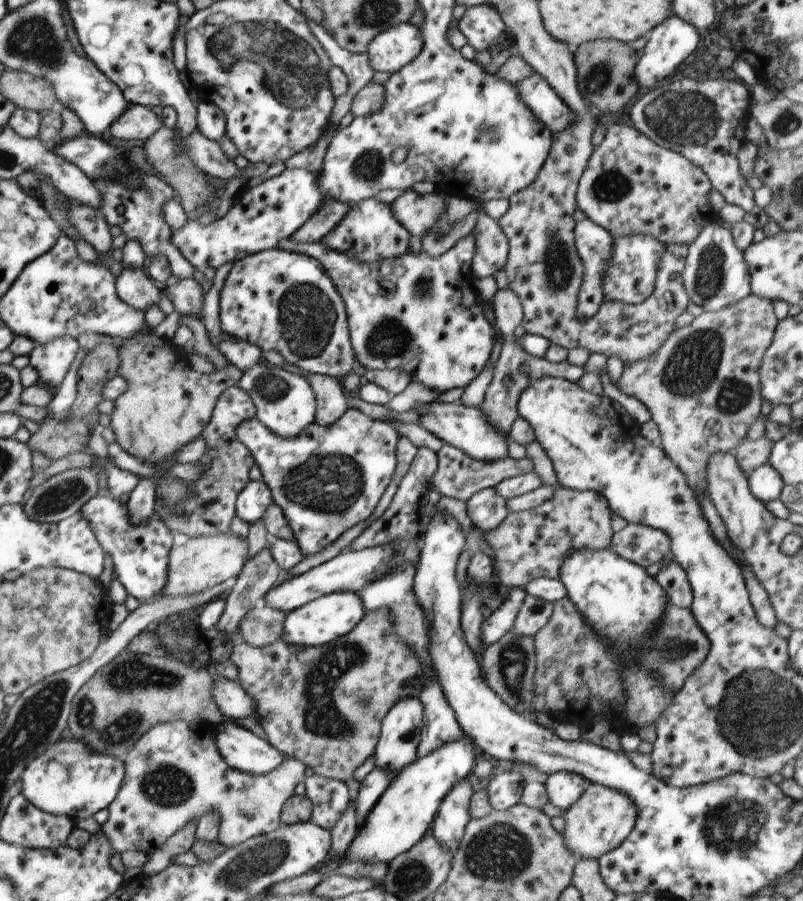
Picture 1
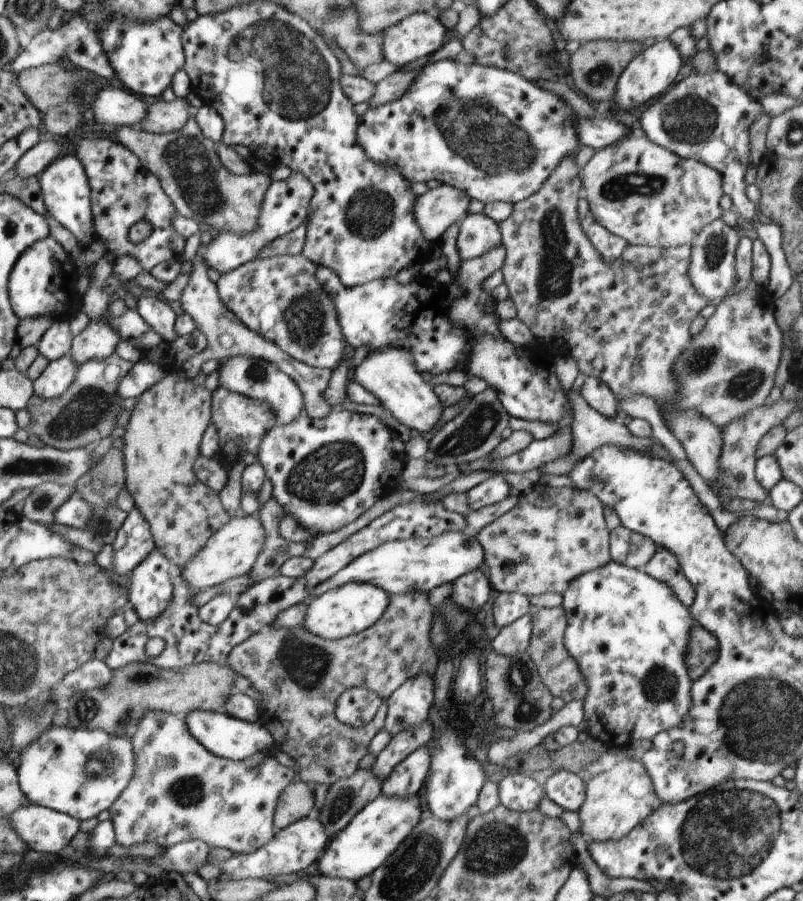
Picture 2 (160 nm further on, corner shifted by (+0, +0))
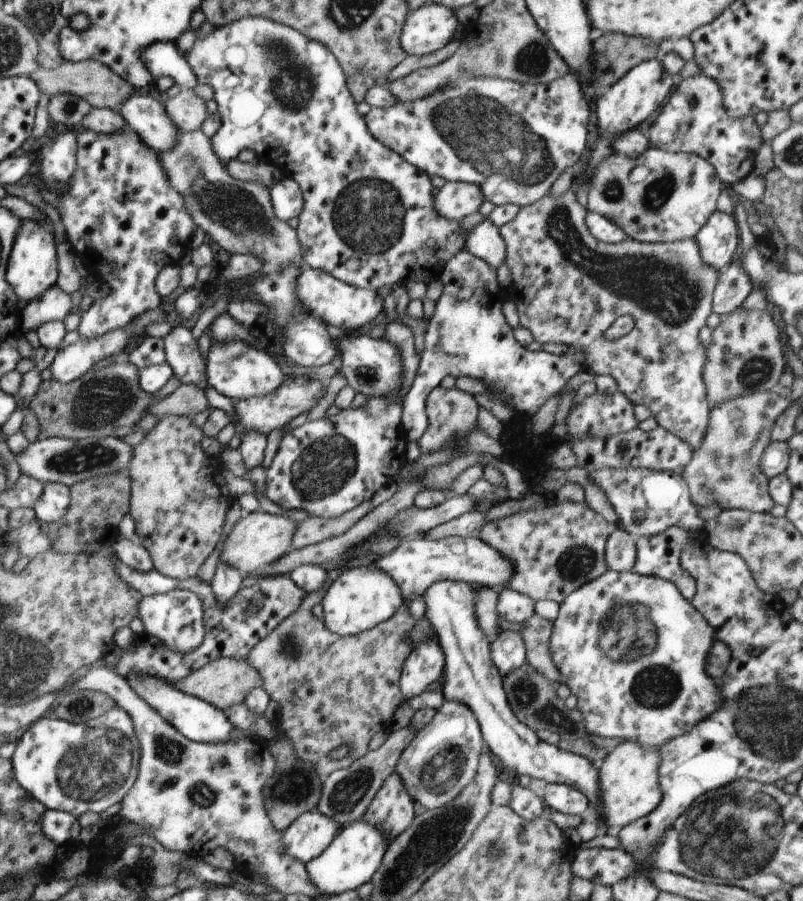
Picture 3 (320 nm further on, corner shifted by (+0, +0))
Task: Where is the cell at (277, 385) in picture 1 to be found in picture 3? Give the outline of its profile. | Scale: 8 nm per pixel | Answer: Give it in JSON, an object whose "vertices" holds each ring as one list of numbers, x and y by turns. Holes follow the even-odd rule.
{"vertices":[[235,340,232,342,211,343,205,356,205,378,217,393,228,396,232,400,246,400,249,398,266,396,277,390,285,380,281,366,260,346,255,347,249,342]]}

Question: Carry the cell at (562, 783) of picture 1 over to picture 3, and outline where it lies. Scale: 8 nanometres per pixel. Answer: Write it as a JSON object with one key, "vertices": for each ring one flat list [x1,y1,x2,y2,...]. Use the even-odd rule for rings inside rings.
{"vertices":[[548,783,543,798,549,808,565,815,580,816,589,805,589,798,578,789,560,783]]}

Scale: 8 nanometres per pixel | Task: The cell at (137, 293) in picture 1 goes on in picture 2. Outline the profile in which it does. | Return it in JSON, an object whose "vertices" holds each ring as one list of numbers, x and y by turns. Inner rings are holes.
{"vertices":[[144,292,137,295,137,312,148,322,151,329,156,330,166,344,177,339,174,326,176,314,169,303,154,292]]}

